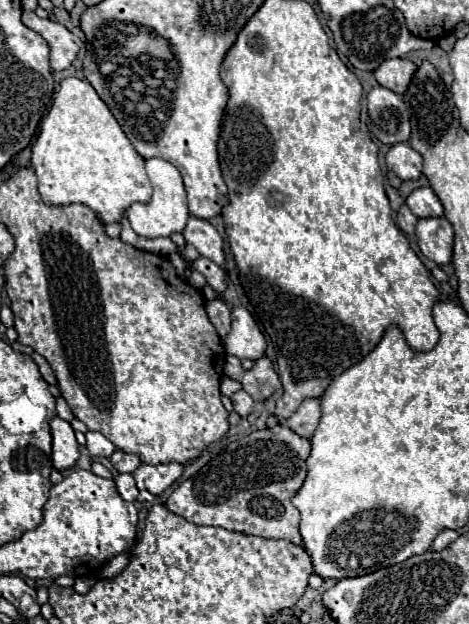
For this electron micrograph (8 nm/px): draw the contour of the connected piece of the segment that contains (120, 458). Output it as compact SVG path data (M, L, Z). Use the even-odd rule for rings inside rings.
M114 451L114 455L112 455L112 465L114 465L114 469L118 471L118 473L134 473L136 471L136 467L140 465L140 459L136 457L136 455L132 455L132 453L124 453L124 451Z

